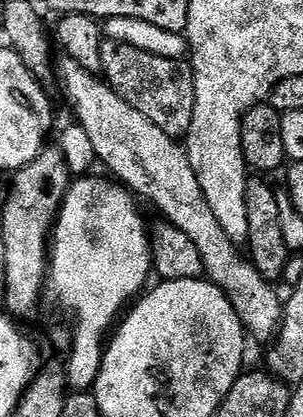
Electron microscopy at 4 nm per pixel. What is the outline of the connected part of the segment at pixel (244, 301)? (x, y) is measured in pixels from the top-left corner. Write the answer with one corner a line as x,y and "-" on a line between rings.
67,57
61,60
61,63
59,60
55,64
54,71
57,76
60,74
60,87
76,110
75,122
86,133
93,156
108,166
109,176
119,180
141,200
149,199
164,214
161,216
167,222
182,229
182,233
194,241
202,257
205,276
224,290
224,296
234,305
245,332
263,345
271,344
280,330
280,319
284,316
282,295
280,299
279,293
272,288
275,286
264,279
262,273
258,273
256,266
243,254
240,256
236,252
239,251
237,244
231,243
226,233
222,233
222,227
202,197
202,189
194,177
187,150
181,144
179,147
176,144
179,142
173,136
162,133
154,121
146,121
146,117
142,117
134,105
118,97
103,78
82,69
78,61

